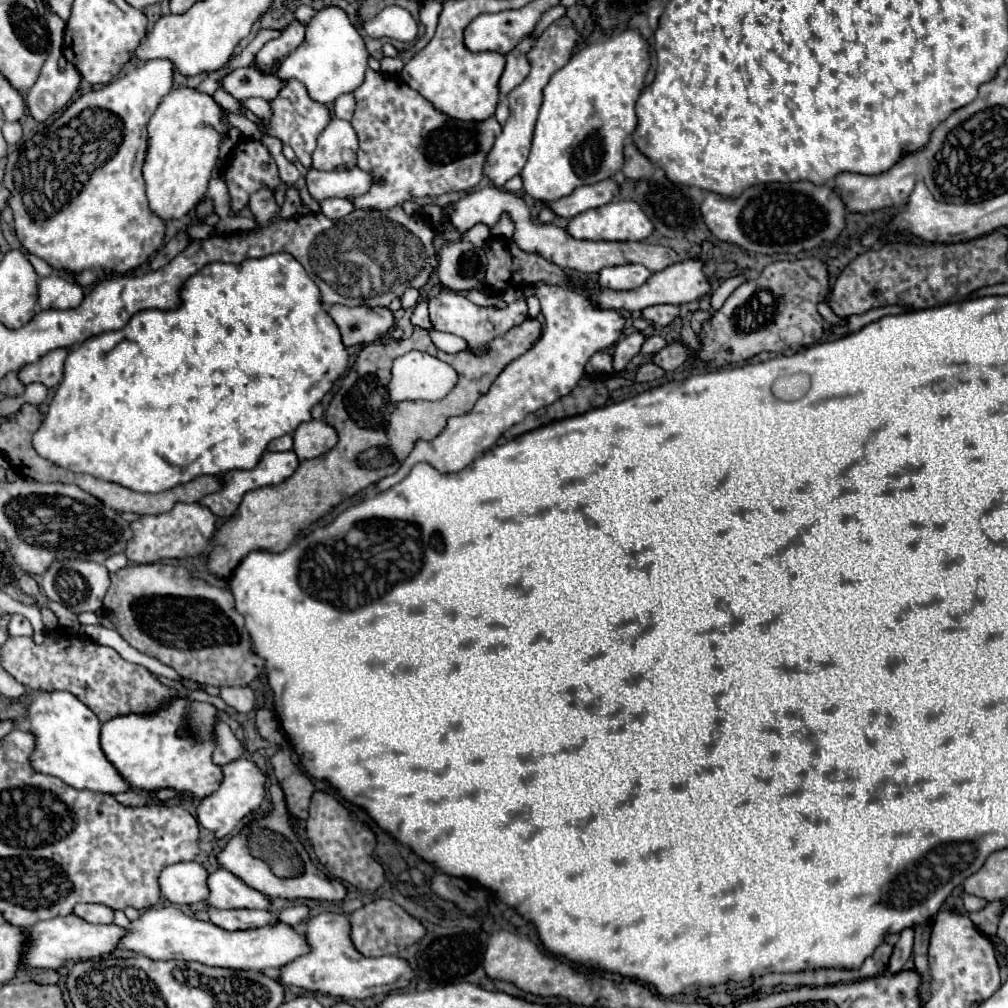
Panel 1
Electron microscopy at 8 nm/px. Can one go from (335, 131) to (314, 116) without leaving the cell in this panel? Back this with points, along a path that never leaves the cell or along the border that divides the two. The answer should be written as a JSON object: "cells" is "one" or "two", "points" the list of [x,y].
{"cells":"two","points":[[312,167],[312,154],[316,149],[318,136],[324,131],[324,128],[328,126],[330,120],[332,120],[333,117]]}

